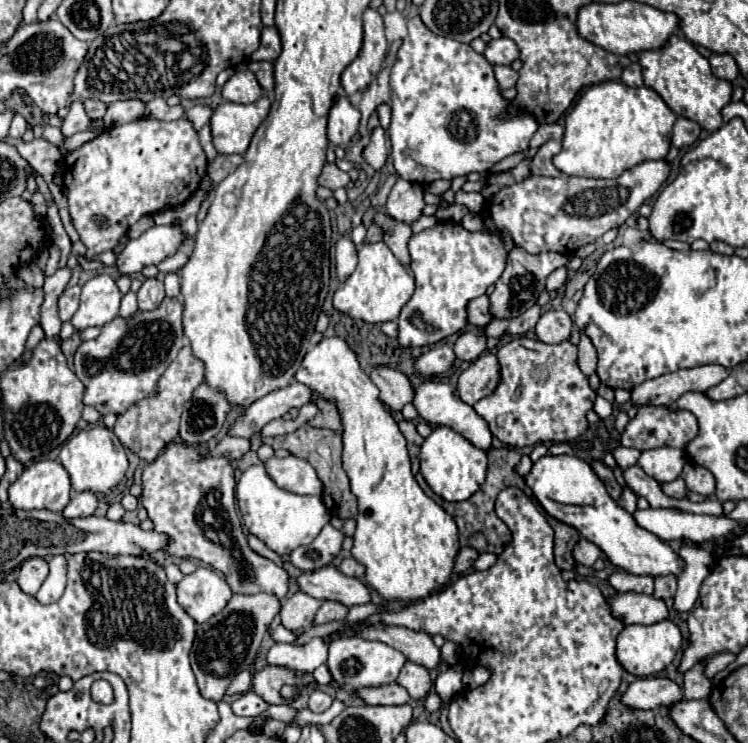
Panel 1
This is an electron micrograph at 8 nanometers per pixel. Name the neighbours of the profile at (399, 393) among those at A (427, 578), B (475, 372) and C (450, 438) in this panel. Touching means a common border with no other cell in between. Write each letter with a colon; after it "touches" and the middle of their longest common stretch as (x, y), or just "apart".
A: touches (385, 405)
B: apart
C: apart

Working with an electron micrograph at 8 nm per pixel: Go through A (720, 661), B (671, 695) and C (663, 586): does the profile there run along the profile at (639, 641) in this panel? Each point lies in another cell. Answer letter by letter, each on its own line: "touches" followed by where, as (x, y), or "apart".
A: apart
B: touches (644, 676)
C: apart

